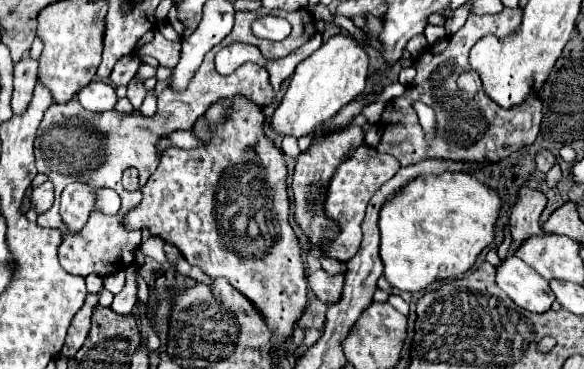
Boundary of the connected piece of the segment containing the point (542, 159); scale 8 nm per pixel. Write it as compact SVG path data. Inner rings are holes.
M540 151L540 153L536 155L536 167L538 167L538 171L542 171L542 173L548 173L548 169L554 165L554 161L556 161L556 157L554 157L550 151Z

